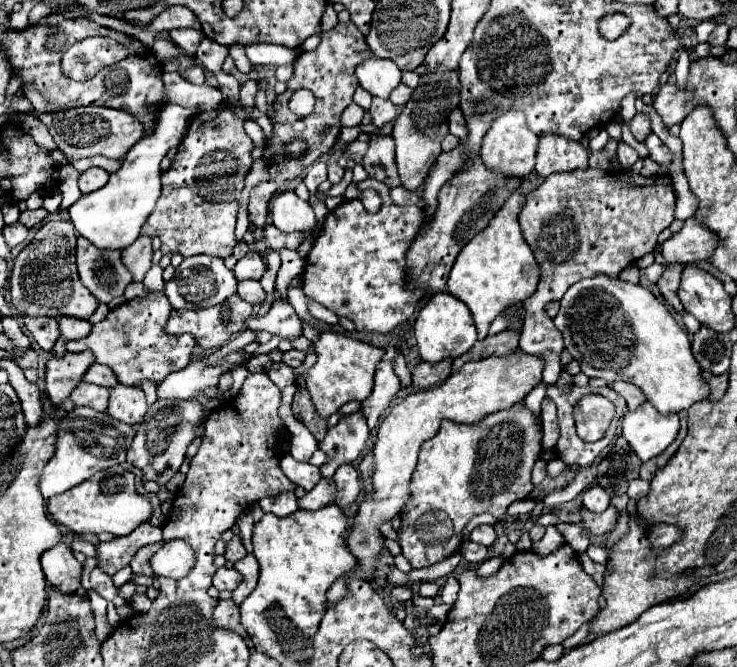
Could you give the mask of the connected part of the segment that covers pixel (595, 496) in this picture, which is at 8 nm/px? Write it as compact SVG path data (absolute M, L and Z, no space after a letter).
M592 486L582 494L582 504L590 512L602 512L602 510L606 510L610 506L610 496L606 496L604 488Z

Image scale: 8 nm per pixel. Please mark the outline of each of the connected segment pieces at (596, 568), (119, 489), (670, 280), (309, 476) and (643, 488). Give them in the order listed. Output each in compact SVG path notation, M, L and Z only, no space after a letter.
M582 553L578 556L580 563L582 564L582 567L584 568L585 572L592 576L593 578L598 575L604 574L606 570L605 565L597 564L594 561L592 561L586 553Z
M114 466L104 472L96 472L86 484L72 488L70 492L58 494L48 500L48 512L58 524L64 524L72 532L110 532L114 536L126 536L140 524L148 522L154 514L150 500L136 490L136 478L124 466Z
M674 262L672 266L668 264L666 270L664 270L664 274L662 274L662 278L656 282L656 286L658 286L658 290L662 292L664 300L666 300L678 314L684 312L684 306L680 304L678 294L676 294L678 284L680 284L680 274L682 274L682 270L684 270L684 266L680 266L678 262Z
M290 454L282 456L280 468L282 468L282 472L284 472L296 486L302 486L304 490L312 490L312 488L320 482L320 478L322 478L318 466L312 466L312 464L308 464L308 462L298 462L298 460L294 460Z
M636 478L636 480L630 482L626 494L628 494L632 500L640 500L640 498L644 498L648 492L650 492L650 482Z

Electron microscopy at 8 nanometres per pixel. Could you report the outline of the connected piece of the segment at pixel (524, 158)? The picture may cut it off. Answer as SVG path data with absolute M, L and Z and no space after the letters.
M506 112L494 120L486 136L482 138L480 158L484 160L486 168L492 172L506 172L512 176L526 178L534 170L534 156L536 156L538 136L526 126L526 116L522 112Z

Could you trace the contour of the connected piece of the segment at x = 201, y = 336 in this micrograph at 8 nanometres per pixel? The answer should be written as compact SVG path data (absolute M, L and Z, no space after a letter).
M238 294L230 296L230 300L224 300L222 304L216 304L212 308L204 308L204 310L172 310L170 312L170 320L164 326L166 334L192 334L196 340L196 346L200 346L202 350L212 350L212 348L220 348L224 342L228 342L234 334L242 332L246 320L252 314L252 306L242 302Z

